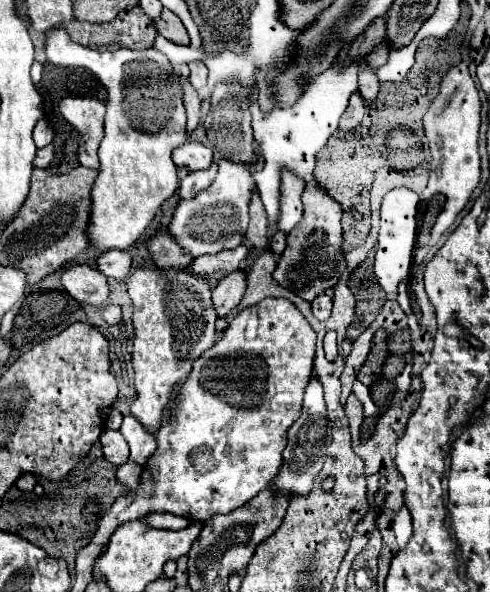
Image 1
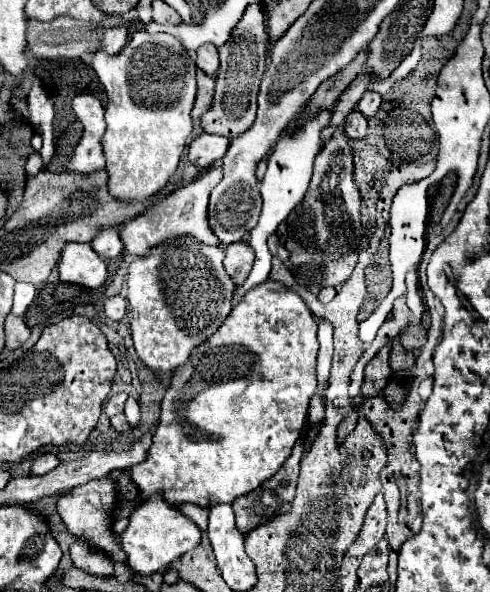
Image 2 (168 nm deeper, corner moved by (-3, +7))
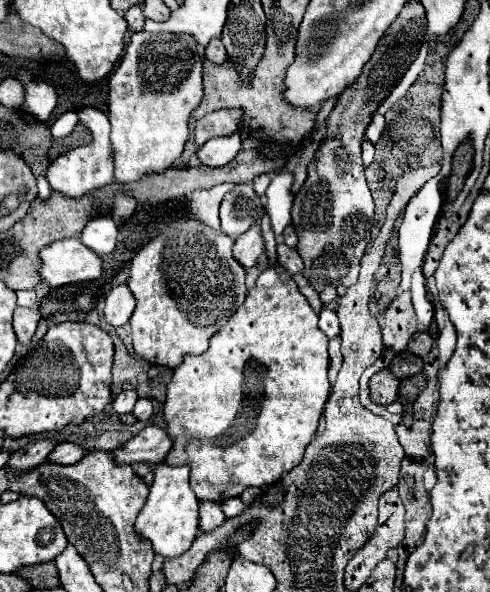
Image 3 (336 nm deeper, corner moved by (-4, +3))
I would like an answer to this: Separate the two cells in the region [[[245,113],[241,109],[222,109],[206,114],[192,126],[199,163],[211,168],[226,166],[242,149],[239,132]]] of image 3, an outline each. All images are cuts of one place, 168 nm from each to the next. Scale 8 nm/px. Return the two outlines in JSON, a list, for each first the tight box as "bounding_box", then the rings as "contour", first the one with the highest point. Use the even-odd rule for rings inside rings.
[{"bounding_box":[192,109,244,147],"contour":[[[222,109],[206,114],[192,126],[192,136],[197,147],[216,137],[238,134],[244,124],[241,109]]]},{"bounding_box":[196,134,243,168],"contour":[[[240,134],[216,137],[206,141],[196,150],[199,163],[211,168],[226,166],[242,149],[243,138]]]}]

